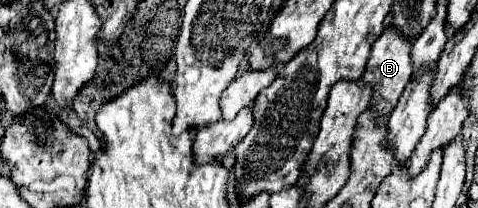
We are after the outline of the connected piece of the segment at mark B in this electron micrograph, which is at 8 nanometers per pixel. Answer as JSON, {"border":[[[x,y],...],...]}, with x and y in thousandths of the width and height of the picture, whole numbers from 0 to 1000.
{"border":[[[810,130],[801,149],[801,168],[780,207],[776,226],[776,274],[768,293],[768,332],[759,351],[759,399],[776,399],[785,447],[776,476],[776,524],[785,524],[785,543],[818,543],[847,428],[847,409],[860,380],[860,226],[864,197],[843,188],[843,168],[835,168],[822,130]]]}

